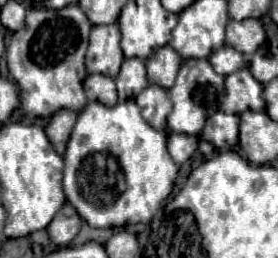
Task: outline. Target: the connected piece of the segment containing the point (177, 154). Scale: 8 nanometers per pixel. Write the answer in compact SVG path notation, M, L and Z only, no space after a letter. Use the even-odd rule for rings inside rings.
M170 133L168 135L168 153L176 165L182 165L192 157L198 147L198 137L186 137L186 133Z

